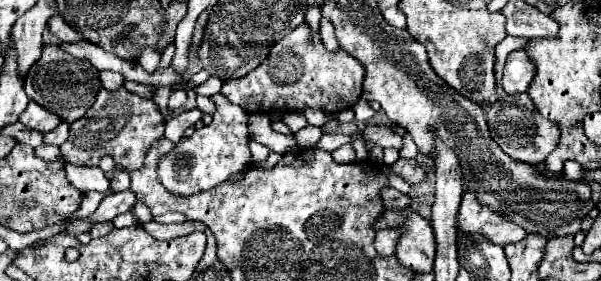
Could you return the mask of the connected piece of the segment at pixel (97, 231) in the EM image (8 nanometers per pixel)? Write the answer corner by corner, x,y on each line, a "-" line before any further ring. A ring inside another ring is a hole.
97,222
89,228
89,234
92,238
101,238
107,236
111,230
113,230
113,222

